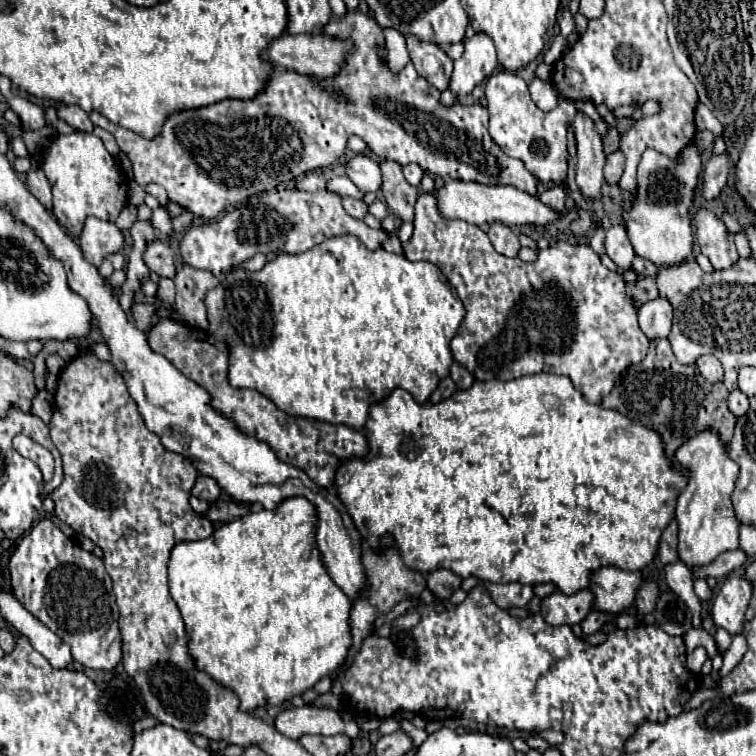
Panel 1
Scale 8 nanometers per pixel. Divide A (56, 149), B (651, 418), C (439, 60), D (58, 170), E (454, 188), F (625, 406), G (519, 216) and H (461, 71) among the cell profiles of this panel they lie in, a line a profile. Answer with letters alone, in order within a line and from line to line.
A D
B F
C
E G
H

